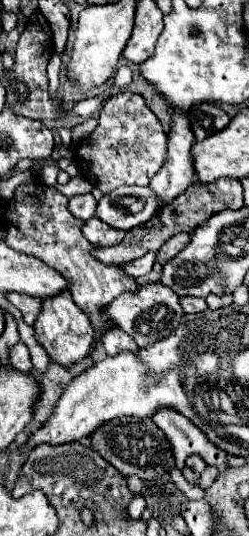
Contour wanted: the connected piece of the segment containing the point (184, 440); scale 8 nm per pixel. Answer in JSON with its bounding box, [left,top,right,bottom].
[152,410,228,472]

